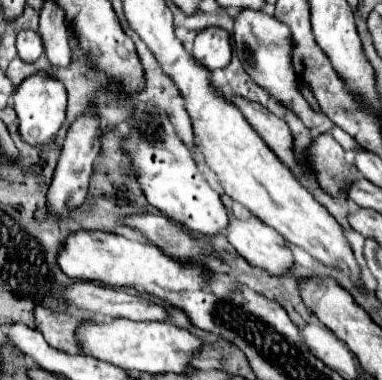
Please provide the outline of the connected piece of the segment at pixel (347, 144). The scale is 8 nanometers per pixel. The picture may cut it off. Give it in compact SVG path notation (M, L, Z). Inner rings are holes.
M333 126L333 130L331 130L331 134L333 134L333 138L347 150L347 152L353 152L353 150L357 150L359 148L359 144L351 138L351 136L347 136L339 126Z

